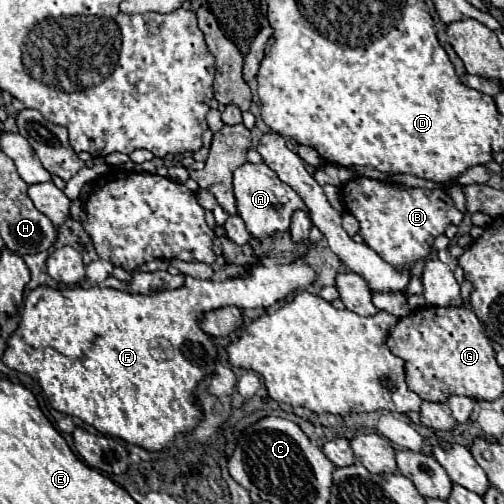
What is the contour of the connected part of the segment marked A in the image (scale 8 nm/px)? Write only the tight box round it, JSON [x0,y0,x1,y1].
[234,163,308,239]

